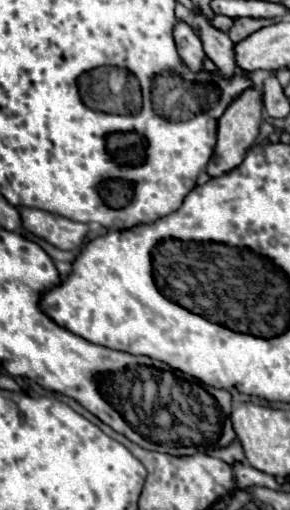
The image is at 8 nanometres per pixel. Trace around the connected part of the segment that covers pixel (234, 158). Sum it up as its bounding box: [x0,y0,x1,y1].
[207,90,263,178]

